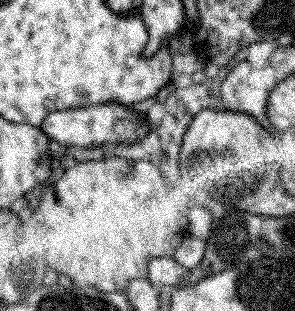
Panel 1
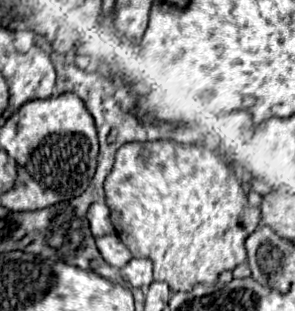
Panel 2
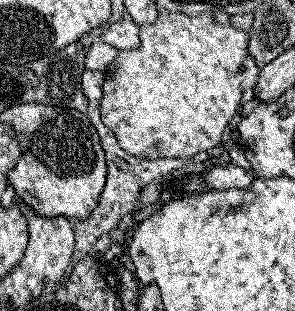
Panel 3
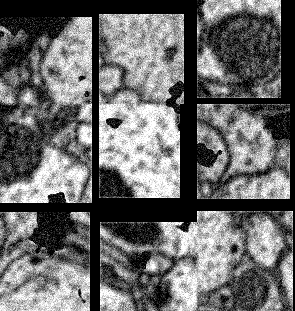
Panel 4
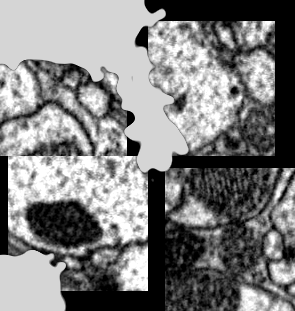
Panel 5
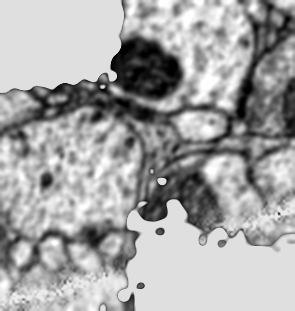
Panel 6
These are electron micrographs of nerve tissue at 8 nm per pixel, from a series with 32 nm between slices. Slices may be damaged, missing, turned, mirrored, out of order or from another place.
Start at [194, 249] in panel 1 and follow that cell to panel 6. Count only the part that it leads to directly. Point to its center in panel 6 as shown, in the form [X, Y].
[85, 257]

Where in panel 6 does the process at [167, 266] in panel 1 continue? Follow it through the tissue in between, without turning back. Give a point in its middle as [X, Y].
[51, 255]

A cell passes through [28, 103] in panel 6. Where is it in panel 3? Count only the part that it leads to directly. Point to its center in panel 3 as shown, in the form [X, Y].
[276, 78]

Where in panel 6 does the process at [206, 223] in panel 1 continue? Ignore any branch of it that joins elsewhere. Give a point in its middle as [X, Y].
[110, 248]

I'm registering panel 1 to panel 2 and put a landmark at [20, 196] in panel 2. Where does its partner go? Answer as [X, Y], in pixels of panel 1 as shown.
[278, 200]

